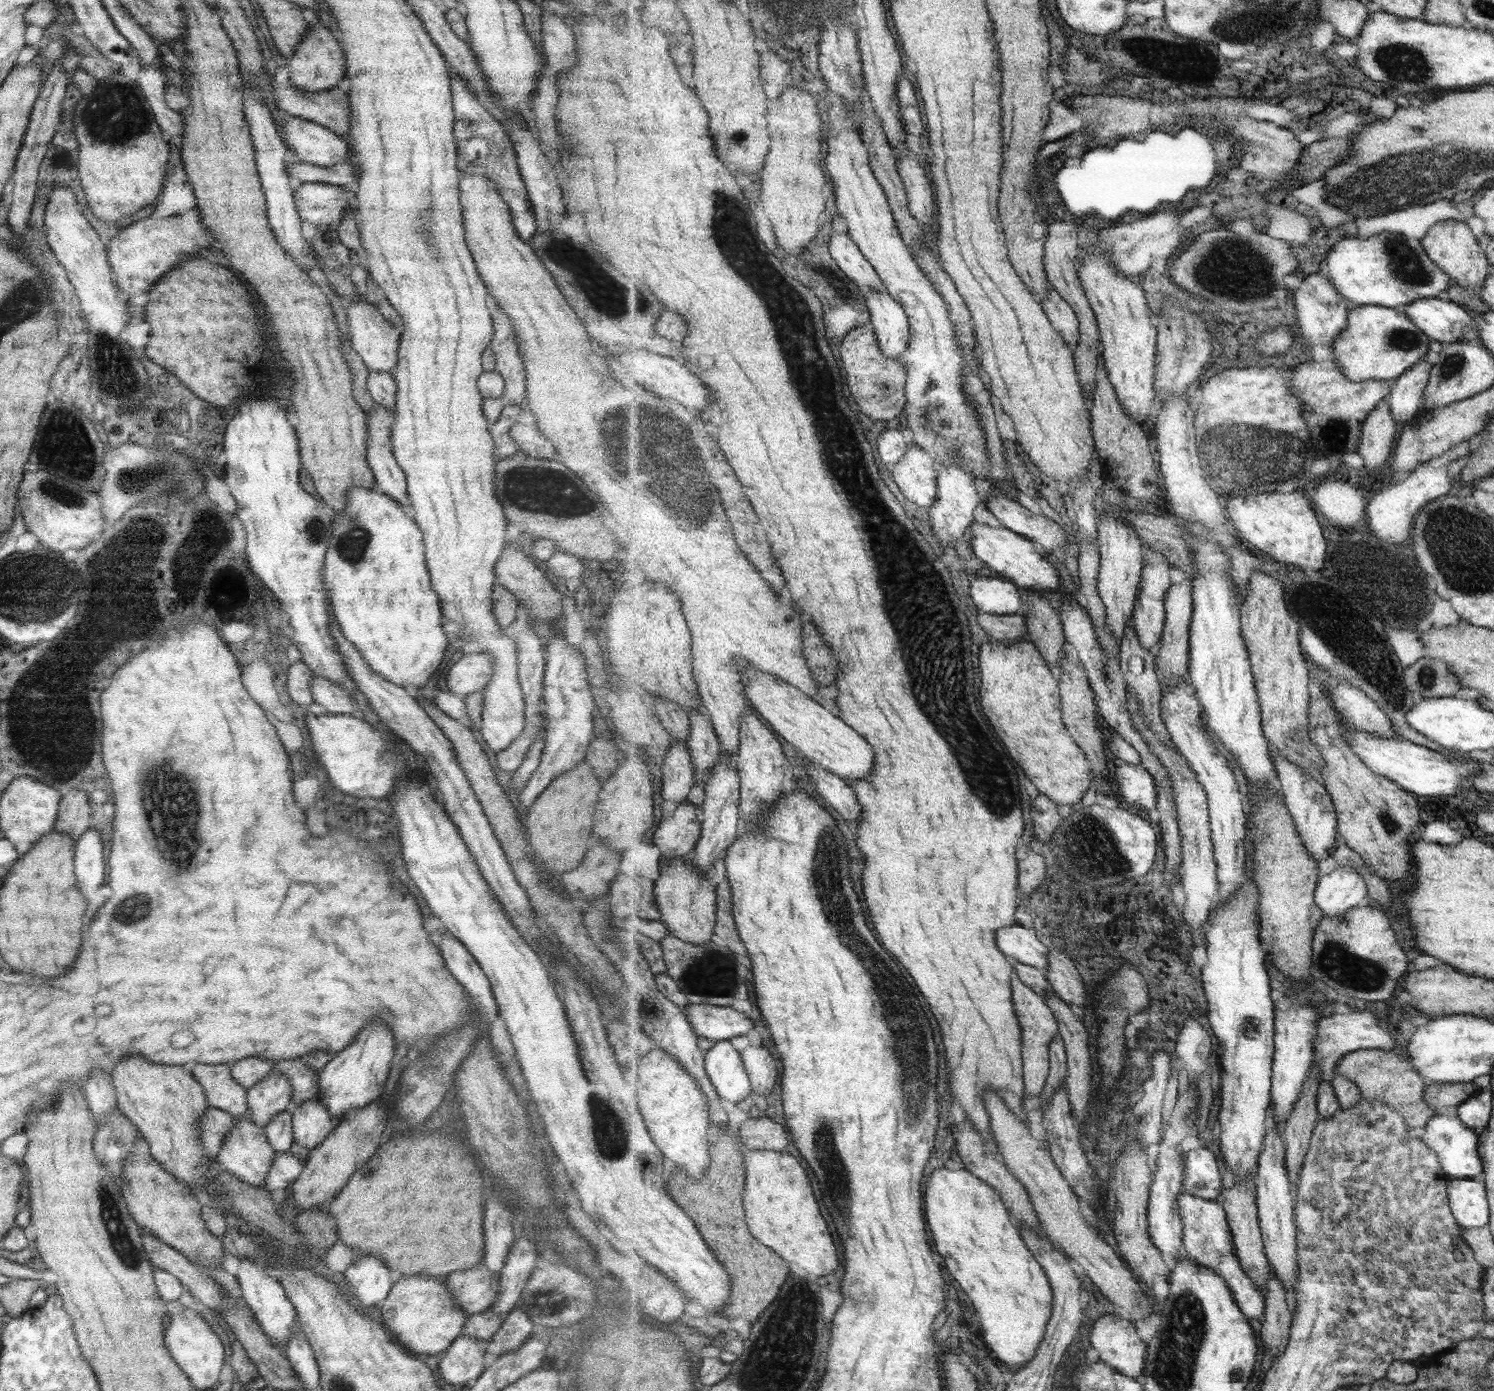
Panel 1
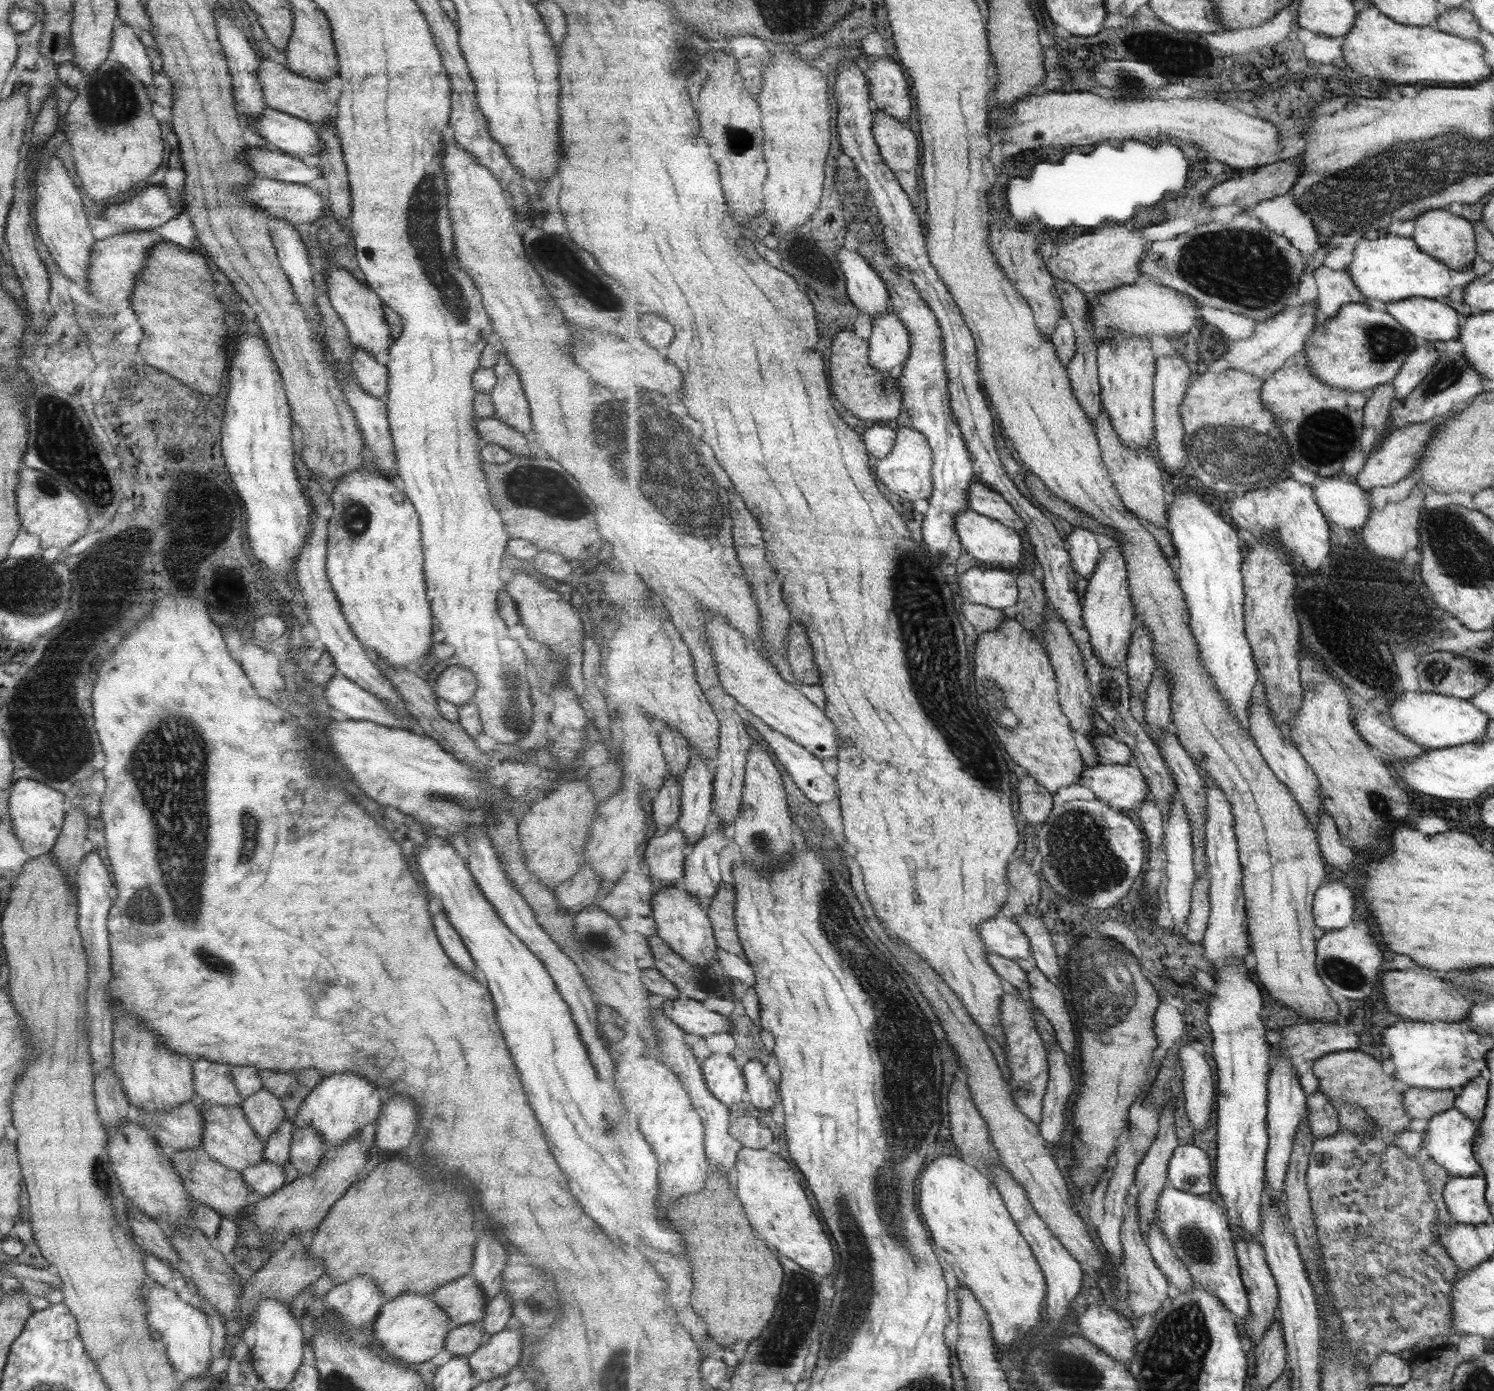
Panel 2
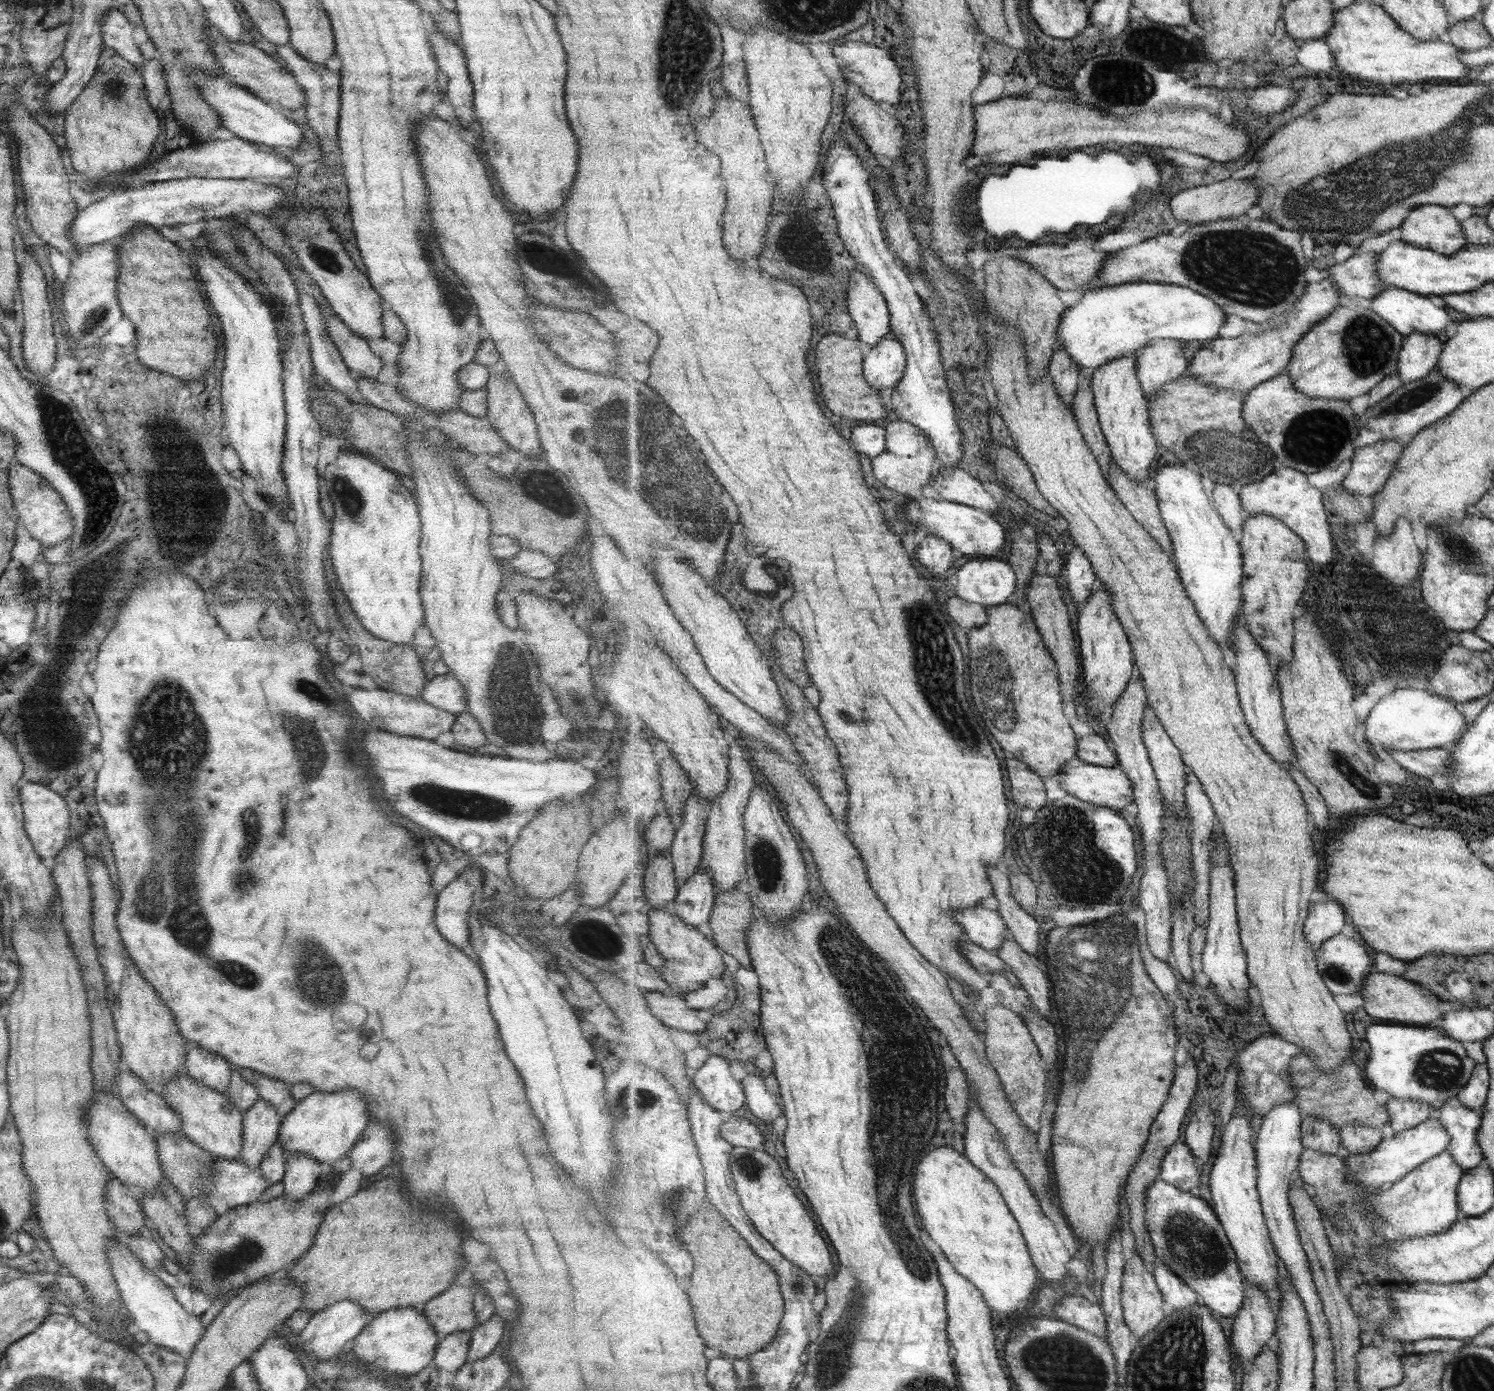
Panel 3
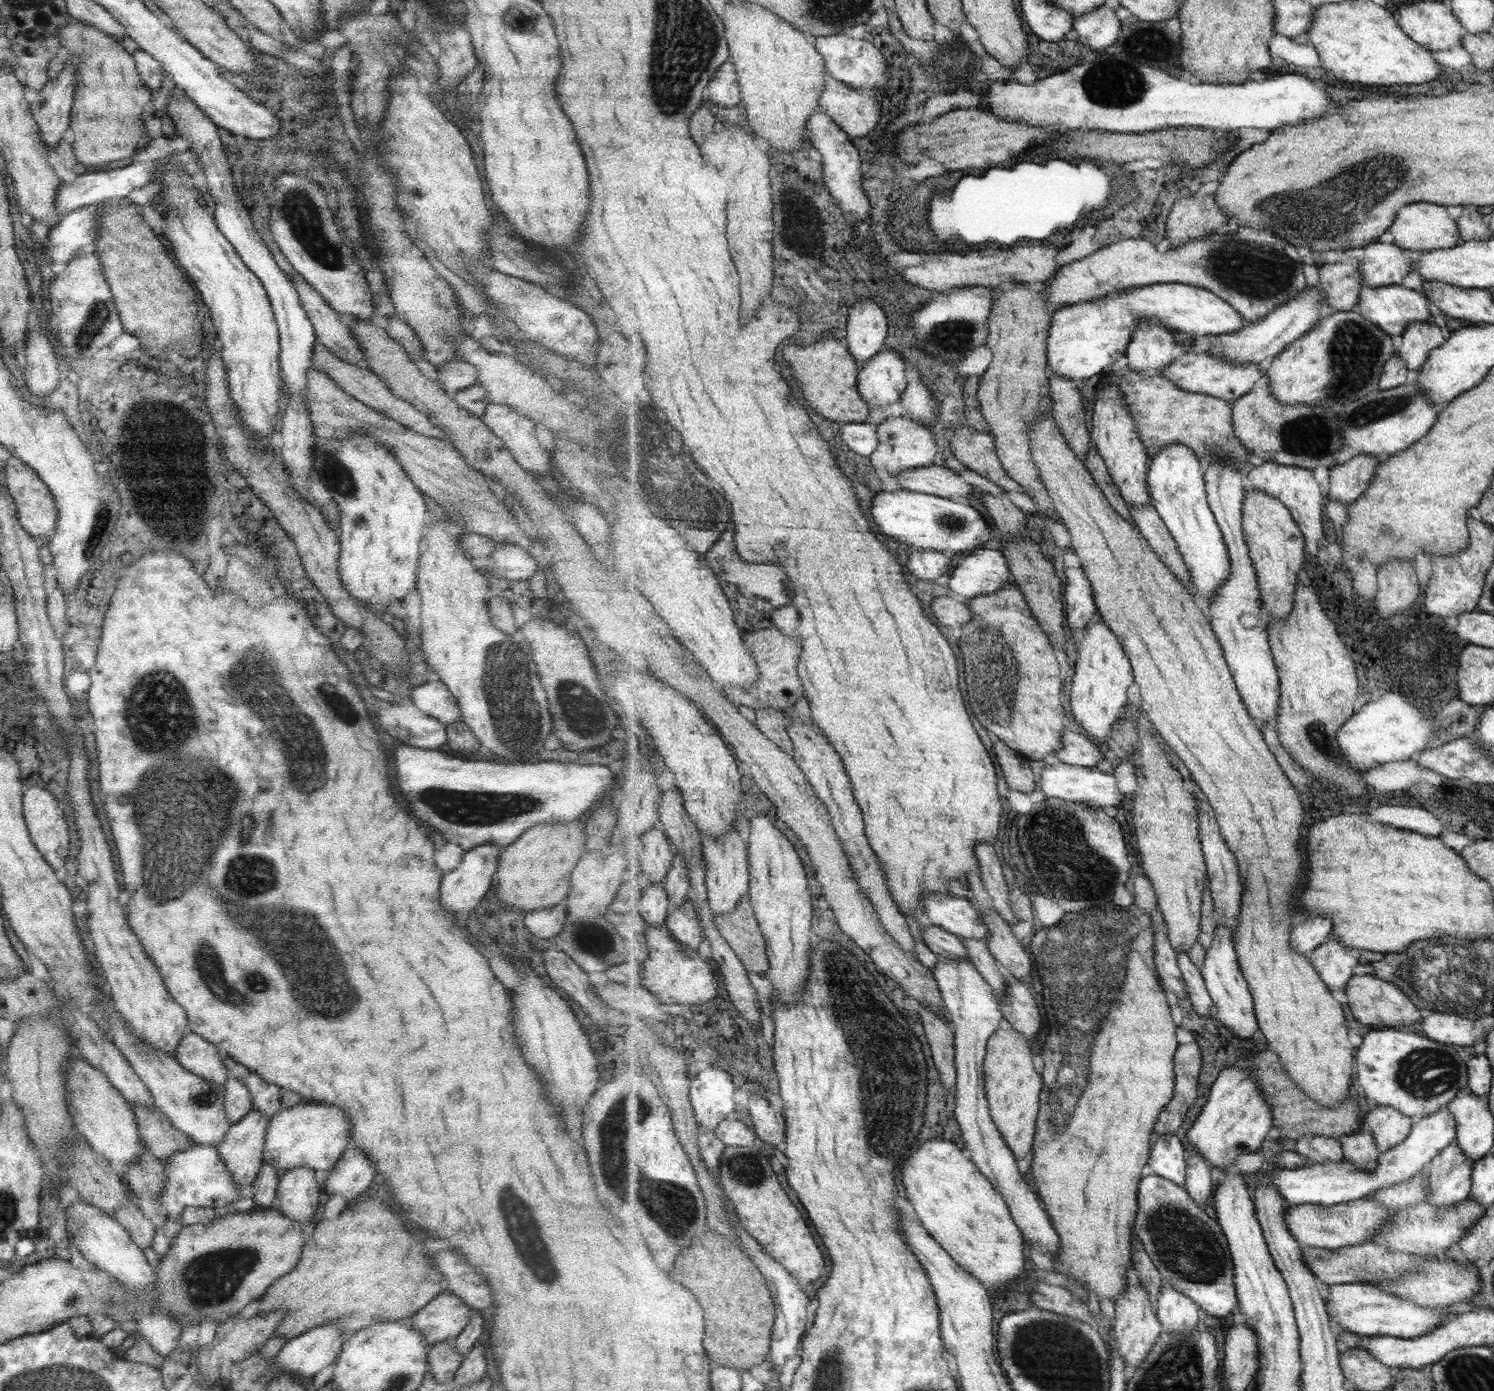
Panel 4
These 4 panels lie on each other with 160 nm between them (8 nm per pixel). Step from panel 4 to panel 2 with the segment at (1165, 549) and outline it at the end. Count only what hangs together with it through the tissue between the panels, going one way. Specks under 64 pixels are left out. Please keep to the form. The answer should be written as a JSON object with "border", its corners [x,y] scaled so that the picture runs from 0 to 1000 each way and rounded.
{"border":[[[738,293],[738,297],[734,303],[734,311],[738,322],[738,329],[742,337],[745,347],[753,362],[753,364],[764,375],[770,376],[776,380],[781,379],[781,358],[778,348],[778,338],[773,332],[773,325],[769,323],[758,324],[752,320],[750,312],[745,306],[744,301]]]}

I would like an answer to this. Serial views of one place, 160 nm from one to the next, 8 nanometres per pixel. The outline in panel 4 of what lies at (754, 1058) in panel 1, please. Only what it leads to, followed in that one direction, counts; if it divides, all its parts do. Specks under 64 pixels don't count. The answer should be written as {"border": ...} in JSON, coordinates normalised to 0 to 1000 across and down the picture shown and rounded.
{"border":[[[503,788],[500,797],[503,800],[503,809],[506,812],[507,817],[518,825],[526,820],[526,804],[524,797],[519,798],[513,790],[515,790],[514,788],[513,789]]]}

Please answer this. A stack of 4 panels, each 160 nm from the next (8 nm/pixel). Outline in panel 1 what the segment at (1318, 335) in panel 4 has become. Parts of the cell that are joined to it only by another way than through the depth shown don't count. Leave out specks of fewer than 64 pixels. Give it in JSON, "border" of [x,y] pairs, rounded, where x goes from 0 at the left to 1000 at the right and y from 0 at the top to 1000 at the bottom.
{"border":[[[910,219],[906,221],[902,226],[902,234],[897,242],[892,246],[893,259],[896,260],[898,266],[904,275],[936,272],[940,267],[945,265],[956,253],[956,242],[943,229],[938,221],[928,220]]]}

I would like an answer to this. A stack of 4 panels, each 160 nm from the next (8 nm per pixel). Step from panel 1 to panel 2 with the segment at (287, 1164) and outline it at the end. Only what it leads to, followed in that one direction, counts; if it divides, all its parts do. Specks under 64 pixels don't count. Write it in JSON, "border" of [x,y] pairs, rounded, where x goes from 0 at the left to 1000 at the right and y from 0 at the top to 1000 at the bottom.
{"border":[[[175,835],[161,843],[161,848],[167,855],[168,863],[179,861],[190,852],[191,843],[189,839]]]}

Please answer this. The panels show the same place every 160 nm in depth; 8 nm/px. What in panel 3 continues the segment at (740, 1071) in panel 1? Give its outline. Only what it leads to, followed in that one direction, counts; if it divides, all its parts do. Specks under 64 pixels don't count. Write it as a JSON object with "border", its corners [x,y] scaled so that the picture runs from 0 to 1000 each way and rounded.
{"border":[[[477,756],[463,774],[472,792],[483,800],[488,802],[501,792],[497,778],[491,775],[488,763],[481,758]]]}

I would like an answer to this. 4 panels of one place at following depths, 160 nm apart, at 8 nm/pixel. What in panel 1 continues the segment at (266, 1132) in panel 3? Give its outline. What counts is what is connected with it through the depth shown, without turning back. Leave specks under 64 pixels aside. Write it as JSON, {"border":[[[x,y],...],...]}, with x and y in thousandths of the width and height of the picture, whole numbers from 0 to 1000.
{"border":[[[181,771],[172,779],[165,784],[165,797],[167,806],[176,810],[181,803],[194,796],[195,781],[189,772]]]}

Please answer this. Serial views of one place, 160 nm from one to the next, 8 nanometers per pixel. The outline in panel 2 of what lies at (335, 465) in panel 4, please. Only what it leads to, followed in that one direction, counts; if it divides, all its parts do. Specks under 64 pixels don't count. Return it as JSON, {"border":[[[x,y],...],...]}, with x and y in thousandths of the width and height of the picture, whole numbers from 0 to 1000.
{"border":[[[245,338],[234,339],[230,344],[225,345],[224,349],[220,357],[222,370],[219,373],[219,385],[218,387],[218,413],[222,422],[222,424],[225,428],[226,433],[228,436],[228,443],[232,447],[232,450],[235,452],[238,459],[242,463],[243,466],[248,470],[251,470],[252,472],[258,474],[262,479],[271,480],[274,476],[283,474],[284,471],[288,468],[288,465],[291,461],[287,460],[288,456],[291,456],[290,444],[287,432],[284,430],[284,419],[282,412],[282,395],[281,388],[281,380],[278,369],[276,367],[275,362],[271,359],[271,357],[268,354],[265,347],[260,347],[260,344],[256,344],[255,341],[250,339],[246,339]]]}

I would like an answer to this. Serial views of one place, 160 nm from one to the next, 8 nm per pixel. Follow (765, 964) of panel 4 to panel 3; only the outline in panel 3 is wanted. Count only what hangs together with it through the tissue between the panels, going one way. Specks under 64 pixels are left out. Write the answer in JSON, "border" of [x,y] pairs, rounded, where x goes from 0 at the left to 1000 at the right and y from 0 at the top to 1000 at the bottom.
{"border":[[[486,640],[480,644],[474,664],[482,682],[493,689],[500,697],[504,697],[501,670],[506,661],[505,651],[500,642]]]}

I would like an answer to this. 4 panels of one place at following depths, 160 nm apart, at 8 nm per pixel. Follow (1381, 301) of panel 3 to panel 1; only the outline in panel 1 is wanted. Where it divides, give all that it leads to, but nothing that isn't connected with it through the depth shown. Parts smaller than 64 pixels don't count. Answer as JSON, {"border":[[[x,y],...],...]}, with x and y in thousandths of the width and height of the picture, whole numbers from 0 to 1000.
{"border":[[[969,214],[951,215],[938,222],[956,243],[965,247],[978,247],[982,239],[987,237],[986,227]]]}

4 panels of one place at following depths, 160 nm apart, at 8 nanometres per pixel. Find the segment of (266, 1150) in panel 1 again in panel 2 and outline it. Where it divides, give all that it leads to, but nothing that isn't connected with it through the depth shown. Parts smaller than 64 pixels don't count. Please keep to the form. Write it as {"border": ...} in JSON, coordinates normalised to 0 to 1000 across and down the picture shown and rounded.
{"border":[[[129,787],[127,792],[133,795],[134,798],[135,802],[134,825],[137,827],[137,830],[141,834],[159,843],[163,840],[166,840],[167,838],[176,835],[176,822],[168,812],[160,794],[143,794],[143,793],[136,792],[135,789],[132,789],[131,787]]]}

